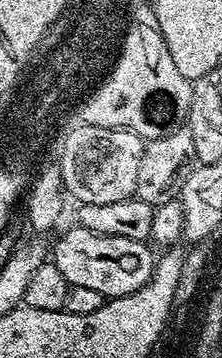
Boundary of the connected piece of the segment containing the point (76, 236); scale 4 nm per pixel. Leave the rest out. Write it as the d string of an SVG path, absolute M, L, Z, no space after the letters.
M69 227L69 231L57 241L56 248L50 251L50 259L62 269L62 277L66 277L72 287L83 285L108 299L117 299L142 289L142 285L152 280L157 256L152 255L153 248L147 242L139 243L130 237L102 237L102 233L90 233L90 229Z

